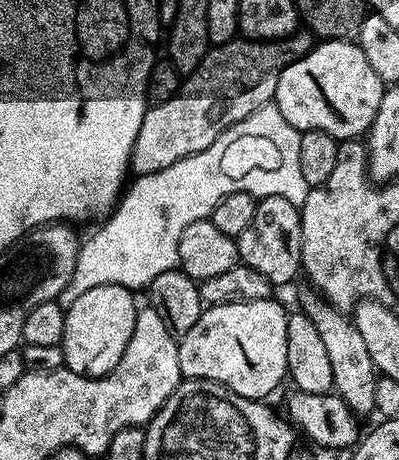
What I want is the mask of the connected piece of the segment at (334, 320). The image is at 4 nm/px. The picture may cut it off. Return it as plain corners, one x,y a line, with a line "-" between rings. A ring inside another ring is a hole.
306,288
301,294
300,313
306,314
315,324
323,345
327,348
327,357
331,360
331,376
333,377
333,390
345,403
351,407
358,416
373,414
377,409
375,402
375,388
379,373
373,366
371,355
367,352
366,341
359,334
354,321
348,313
330,306
316,290

